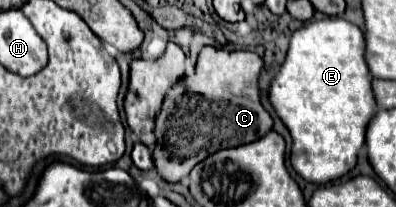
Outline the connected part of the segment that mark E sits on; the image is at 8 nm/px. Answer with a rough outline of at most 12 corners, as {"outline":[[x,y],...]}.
{"outline":[[341,17],[293,33],[269,99],[291,163],[355,169],[377,107],[365,33]]}

